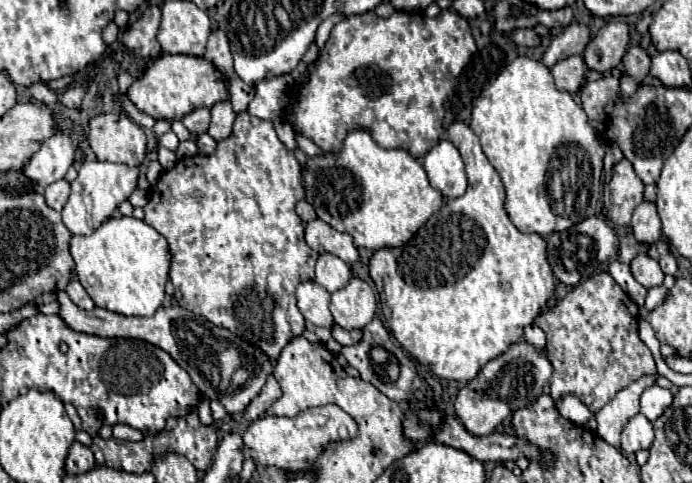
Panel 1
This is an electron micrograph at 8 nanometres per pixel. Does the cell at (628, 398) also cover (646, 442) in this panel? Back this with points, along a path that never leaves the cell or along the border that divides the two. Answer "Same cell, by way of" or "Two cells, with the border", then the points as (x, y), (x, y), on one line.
Two cells, with the border (621, 449), (621, 433), (623, 427), (626, 427), (626, 424), (636, 414), (640, 413)

